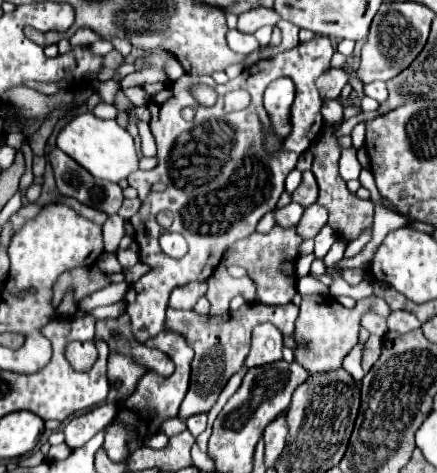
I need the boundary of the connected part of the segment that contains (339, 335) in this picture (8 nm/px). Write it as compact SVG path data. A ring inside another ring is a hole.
M324 295L324 297L302 297L300 303L300 315L296 319L296 351L294 357L298 363L302 363L310 373L314 371L332 371L342 367L342 359L348 355L348 351L358 343L358 331L360 331L360 319L364 313L376 311L378 315L390 315L392 309L382 297L366 297L356 303L354 309L342 307L334 297ZM302 341L308 343L308 349L302 349Z

